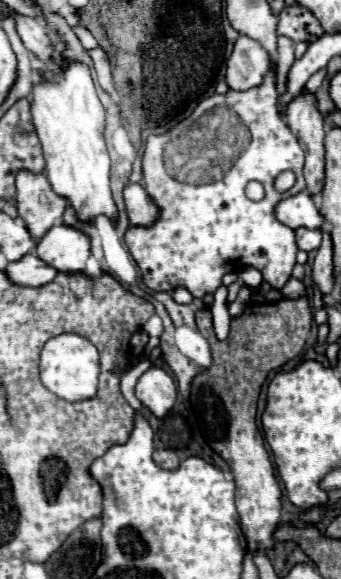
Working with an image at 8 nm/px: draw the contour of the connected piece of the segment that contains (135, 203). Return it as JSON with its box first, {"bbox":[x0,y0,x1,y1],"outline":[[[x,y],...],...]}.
{"bbox":[124,184,158,226],"outline":[[[128,184],[124,188],[124,202],[126,202],[126,212],[132,226],[148,226],[158,216],[158,208],[156,204],[152,204],[142,184]]]}

